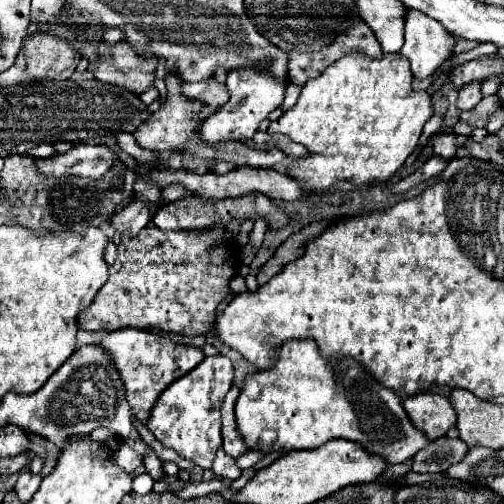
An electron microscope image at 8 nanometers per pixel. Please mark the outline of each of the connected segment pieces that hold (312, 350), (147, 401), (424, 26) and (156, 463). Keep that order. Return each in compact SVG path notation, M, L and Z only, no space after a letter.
M313 340L285 342L283 348L279 348L279 360L271 370L255 372L253 376L247 376L235 406L235 414L237 414L237 430L249 450L255 448L261 436L261 430L265 428L271 428L277 432L277 452L313 450L329 440L343 438L343 440L357 442L369 454L381 456L387 464L405 462L429 444L425 434L411 424L399 396L393 390L381 386L353 360L339 360L337 364L327 362L319 354L319 348Z
M123 328L123 330L109 332L97 344L101 344L103 348L109 350L109 354L111 354L113 362L117 364L117 370L121 372L121 378L125 382L127 400L131 404L131 410L143 424L145 424L145 420L149 420L149 414L151 414L153 404L159 398L159 394L169 384L173 384L175 380L185 376L193 366L201 364L205 358L203 350L197 346L177 344L169 336L161 334L161 338L159 338L157 332L139 330L139 328Z
M407 10L405 44L401 54L411 62L415 78L423 80L441 68L455 50L457 38L423 12Z
M147 448L144 453L144 466L147 472L151 474L151 477L155 481L159 481L162 479L163 475L165 474L162 468L162 462L159 460L159 458L152 454L155 453L151 448Z

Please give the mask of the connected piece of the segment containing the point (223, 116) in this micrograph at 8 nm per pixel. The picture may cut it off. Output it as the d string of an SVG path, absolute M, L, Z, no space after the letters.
M237 70L227 74L227 92L229 100L217 112L209 114L195 130L197 138L205 144L219 144L219 142L247 142L259 128L259 122L267 118L267 114L283 104L285 84L273 80L273 76L263 74L261 70Z

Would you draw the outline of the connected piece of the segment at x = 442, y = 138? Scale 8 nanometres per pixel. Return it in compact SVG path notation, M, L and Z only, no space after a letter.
M437 134L435 138L435 154L445 158L445 160L451 160L457 152L459 146L463 146L467 142L465 136L457 136L457 134Z

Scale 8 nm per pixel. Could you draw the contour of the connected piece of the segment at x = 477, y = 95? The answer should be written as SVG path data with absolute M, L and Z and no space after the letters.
M469 84L469 86L465 86L465 88L459 90L457 108L459 108L461 112L473 110L473 108L479 104L481 98L483 98L483 96L481 96L481 84Z

